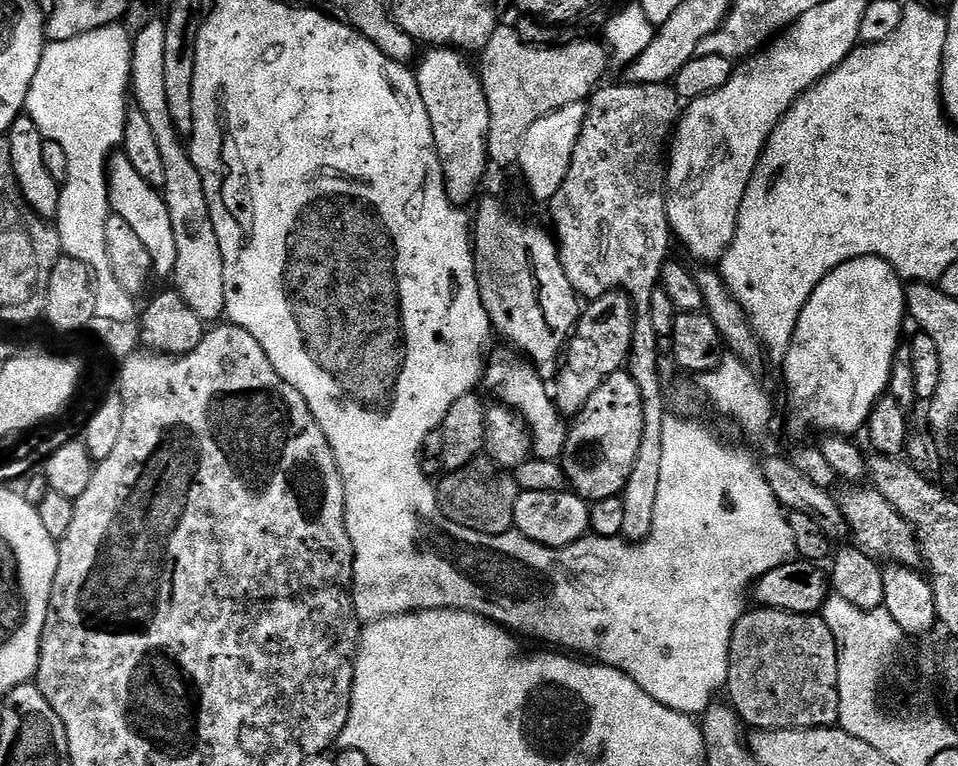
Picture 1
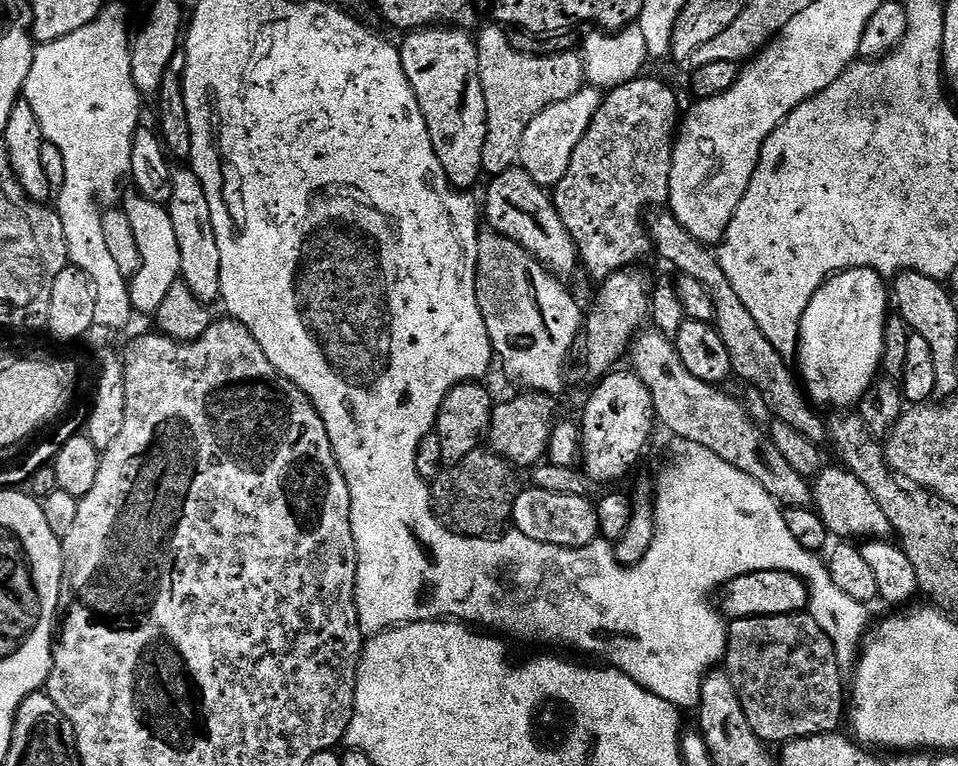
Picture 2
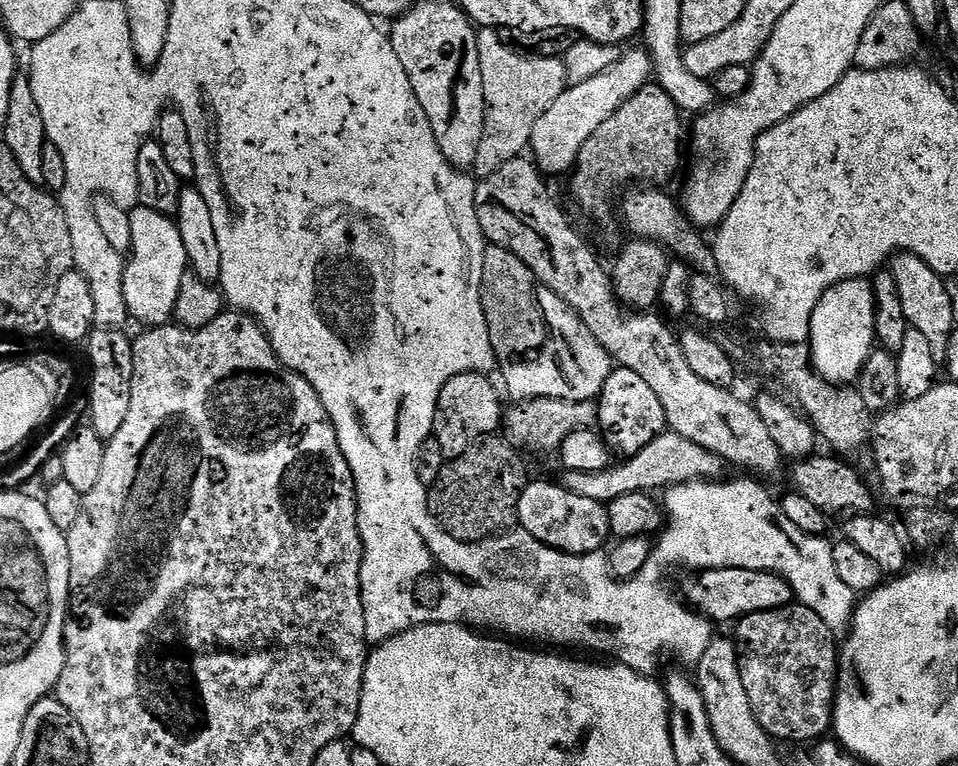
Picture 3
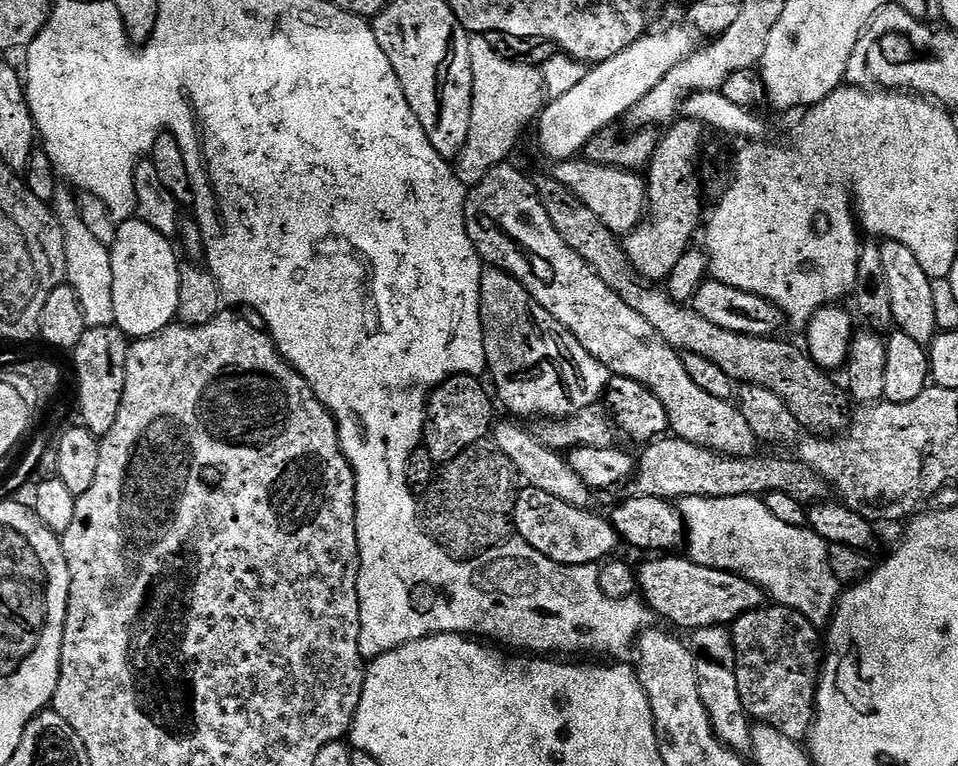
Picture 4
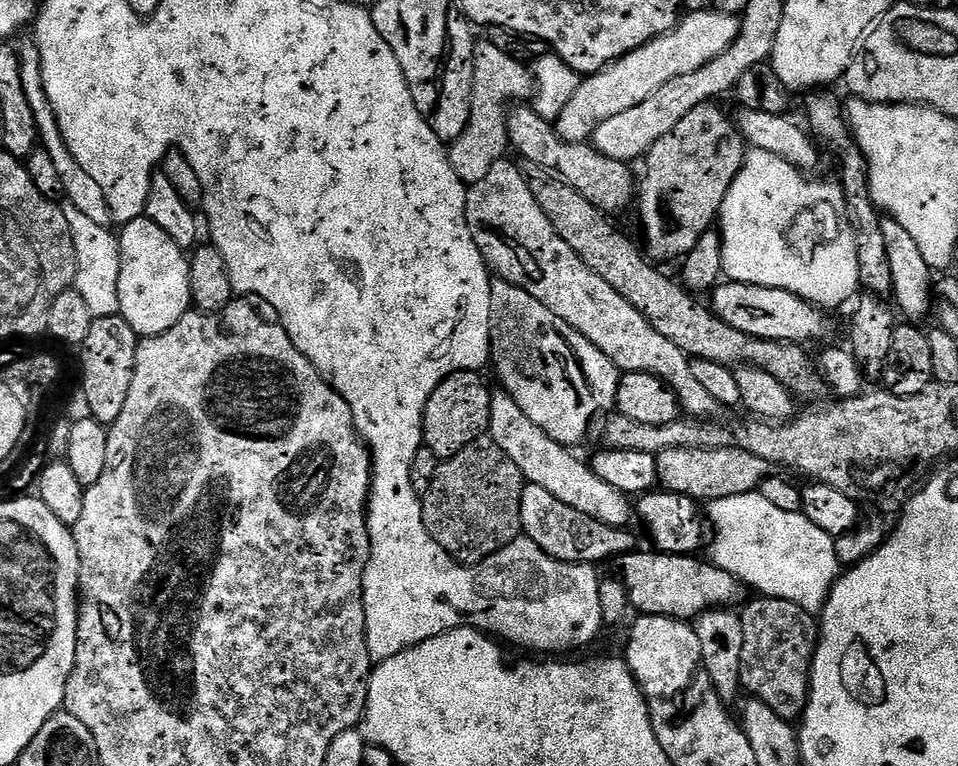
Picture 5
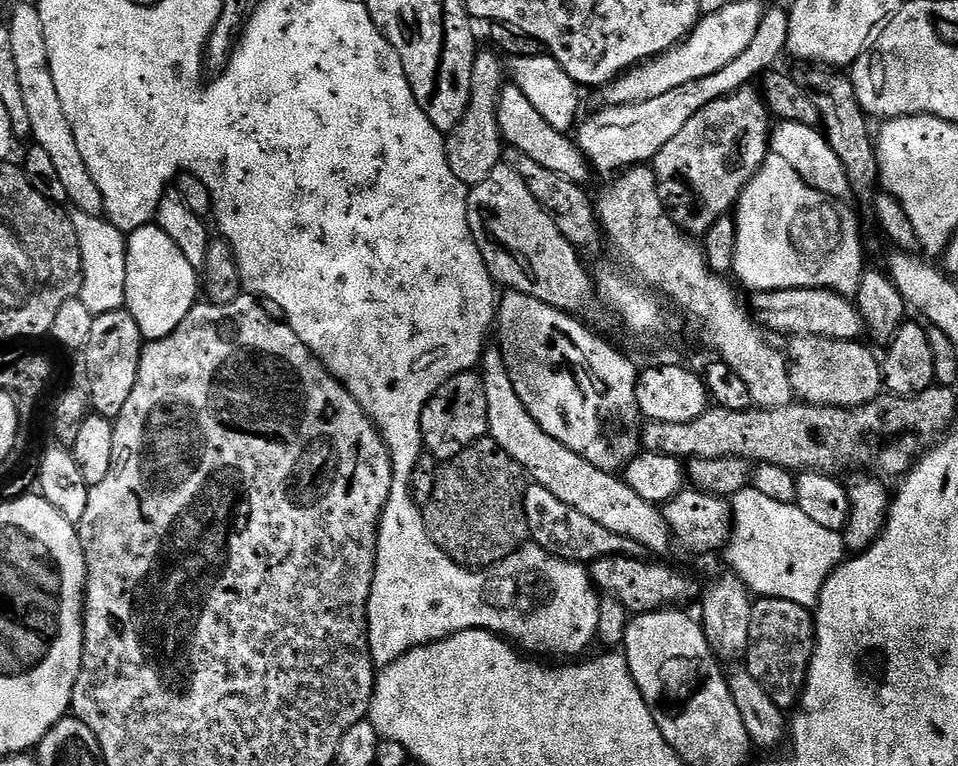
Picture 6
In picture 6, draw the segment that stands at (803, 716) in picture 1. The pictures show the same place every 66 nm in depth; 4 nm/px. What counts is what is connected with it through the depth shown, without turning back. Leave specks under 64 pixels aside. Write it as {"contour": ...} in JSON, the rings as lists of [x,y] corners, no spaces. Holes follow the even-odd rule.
{"contour":[[[769,596],[757,599],[753,603],[750,614],[750,638],[746,649],[746,657],[748,656],[746,667],[754,682],[758,682],[758,686],[762,686],[762,690],[774,700],[774,706],[785,710],[795,709],[804,685],[808,683],[808,667],[815,647],[816,625],[813,613],[809,609],[798,606],[798,602],[786,602],[786,598]]]}

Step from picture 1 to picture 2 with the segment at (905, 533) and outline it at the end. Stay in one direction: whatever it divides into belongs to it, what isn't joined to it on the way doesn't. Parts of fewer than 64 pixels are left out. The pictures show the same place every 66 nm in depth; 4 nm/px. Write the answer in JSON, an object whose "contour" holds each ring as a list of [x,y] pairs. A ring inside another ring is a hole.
{"contour":[[[843,466],[836,468],[821,467],[811,481],[812,504],[822,518],[822,522],[828,527],[829,533],[836,538],[856,538],[860,536],[864,540],[882,540],[893,535],[894,529],[890,526],[890,518],[882,514],[882,506],[874,502],[874,494],[858,482],[853,472]]]}

